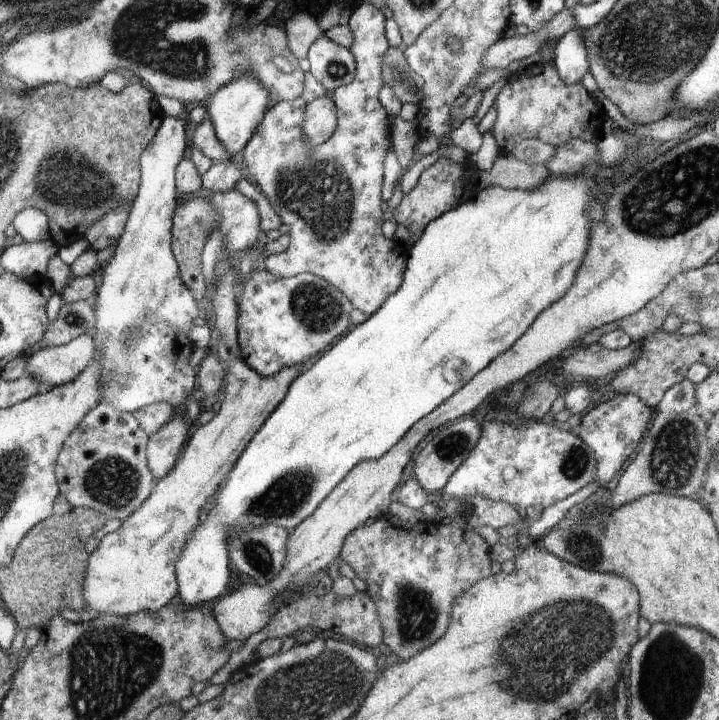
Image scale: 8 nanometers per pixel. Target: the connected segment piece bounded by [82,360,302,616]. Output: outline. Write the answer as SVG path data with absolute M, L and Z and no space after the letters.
M231 360L224 372L224 400L218 414L192 434L188 444L185 444L186 448L181 449L182 456L176 460L174 468L156 482L152 494L136 508L135 512L122 521L120 529L104 536L98 542L98 547L89 553L84 584L82 584L86 610L96 611L98 616L106 613L128 616L140 611L158 611L171 602L178 593L174 564L188 540L186 536L189 536L200 522L200 510L211 503L219 487L226 480L226 476L244 452L244 448L284 400L290 384L300 376L301 370L302 364L294 364L282 368L276 376L266 377L259 376L258 372L254 372L243 360Z

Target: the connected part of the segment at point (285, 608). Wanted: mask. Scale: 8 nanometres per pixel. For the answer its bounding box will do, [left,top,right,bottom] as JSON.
[192,590,384,697]

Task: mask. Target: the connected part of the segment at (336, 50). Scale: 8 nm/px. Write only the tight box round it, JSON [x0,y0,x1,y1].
[307,35,355,94]

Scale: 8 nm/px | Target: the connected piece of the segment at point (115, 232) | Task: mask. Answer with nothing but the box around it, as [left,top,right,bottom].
[84,204,130,252]

